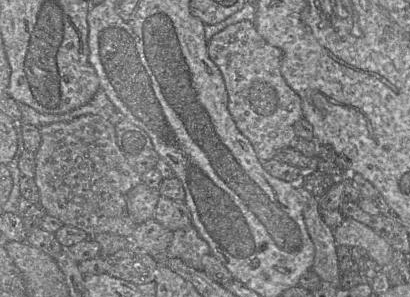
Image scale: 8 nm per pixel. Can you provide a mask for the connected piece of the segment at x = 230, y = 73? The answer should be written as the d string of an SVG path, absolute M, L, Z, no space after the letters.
M249 20L236 22L216 33L208 42L207 50L210 59L219 68L224 78L224 83L229 97L228 109L233 120L236 123L237 128L251 142L257 154L257 157L261 162L266 162L267 160L274 158L279 150L289 147L291 145L292 141L296 137L294 128L295 123L303 117L302 100L300 96L289 86L289 84L287 83L286 79L282 74L282 59L283 59L282 50L279 49L278 47L269 44L259 33L255 21Z

